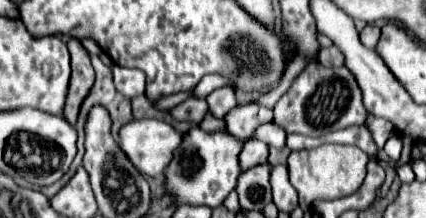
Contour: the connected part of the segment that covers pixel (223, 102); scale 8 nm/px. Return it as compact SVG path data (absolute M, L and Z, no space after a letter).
M219 88L219 90L213 90L213 92L207 96L207 104L209 104L209 110L211 110L213 116L223 118L223 116L237 104L233 88Z

